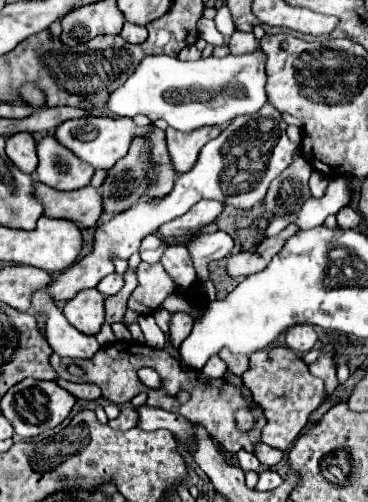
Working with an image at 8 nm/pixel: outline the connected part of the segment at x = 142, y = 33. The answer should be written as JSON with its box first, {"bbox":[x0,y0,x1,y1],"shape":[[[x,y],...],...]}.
{"bbox":[120,22,148,44],"shape":[[[126,22],[120,36],[126,40],[126,42],[132,42],[132,44],[142,44],[146,38],[148,38],[148,32],[144,26],[136,26],[136,24],[130,24]]]}

